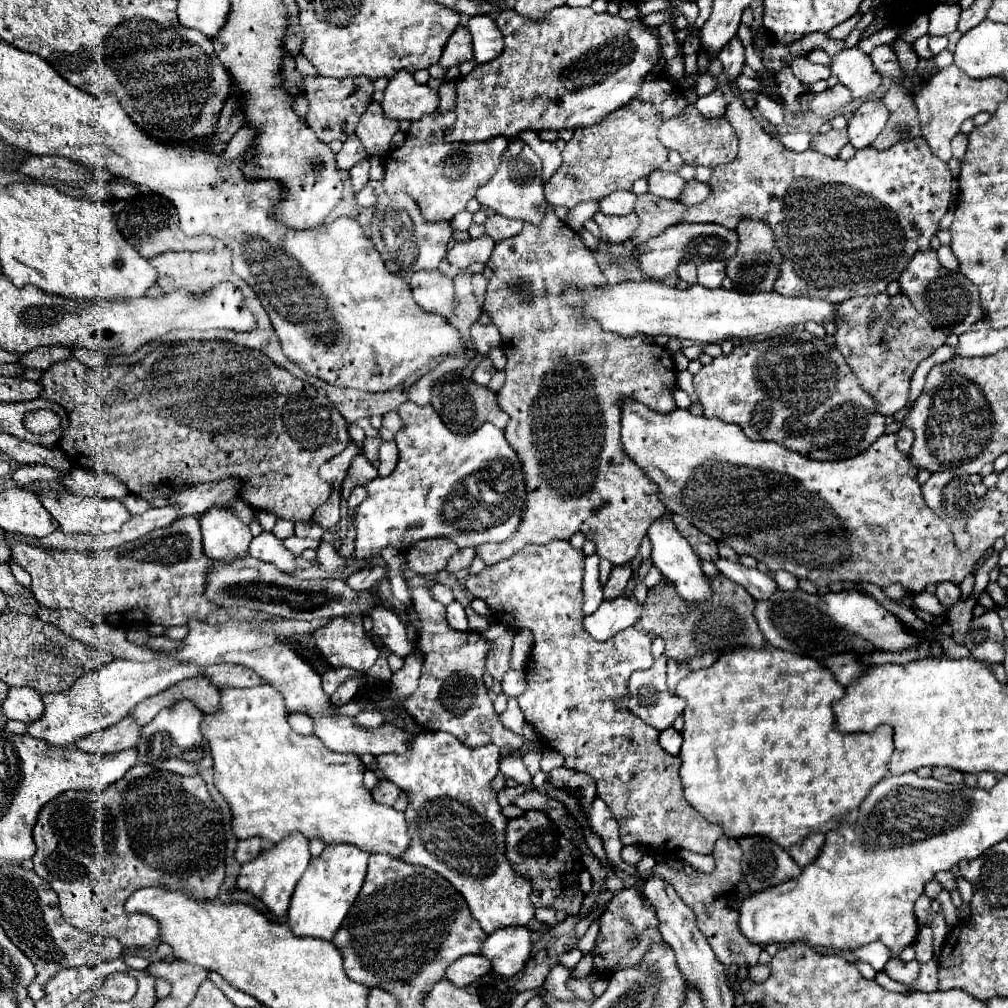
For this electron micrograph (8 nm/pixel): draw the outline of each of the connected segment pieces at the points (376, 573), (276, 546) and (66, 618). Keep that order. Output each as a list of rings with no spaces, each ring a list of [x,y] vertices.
[[[367,566],[367,568],[361,568],[357,570],[355,574],[351,574],[347,578],[347,584],[353,588],[353,590],[367,590],[375,584],[379,584],[383,578],[385,578],[385,566]]]
[[[261,532],[259,536],[255,536],[249,544],[249,554],[257,560],[279,566],[279,570],[283,572],[289,572],[289,574],[297,572],[295,556],[283,546],[283,540],[279,540],[273,532]]]
[[[47,608],[37,610],[37,616],[43,618],[43,622],[51,622],[59,626],[59,630],[85,644],[91,644],[95,648],[105,648],[115,658],[155,658],[157,654],[155,650],[127,642],[125,632],[121,628],[107,624],[93,624],[81,614],[75,614],[73,610],[59,610],[59,616],[55,614],[57,612],[51,612]]]

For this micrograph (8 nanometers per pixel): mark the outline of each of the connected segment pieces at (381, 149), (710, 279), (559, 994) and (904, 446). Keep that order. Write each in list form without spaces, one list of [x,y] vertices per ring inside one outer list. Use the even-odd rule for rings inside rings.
[[[373,102],[365,110],[361,120],[357,122],[355,134],[363,142],[365,150],[369,152],[369,156],[381,158],[381,156],[385,156],[389,152],[391,138],[393,138],[393,134],[397,130],[399,130],[399,122],[397,120],[389,120],[385,116],[385,112],[381,110],[381,104]]]
[[[705,262],[697,268],[697,282],[705,288],[719,288],[725,278],[725,262]]]
[[[555,966],[545,978],[543,992],[549,992],[553,998],[557,998],[561,1002],[573,1002],[577,996],[565,984],[569,980],[569,976],[571,976],[571,970],[567,970],[563,966]]]
[[[901,420],[901,428],[899,428],[899,432],[897,432],[897,444],[899,444],[899,450],[901,450],[901,452],[909,454],[911,444],[913,444],[913,432],[911,432],[911,428],[907,428],[907,426],[903,424],[903,420]]]

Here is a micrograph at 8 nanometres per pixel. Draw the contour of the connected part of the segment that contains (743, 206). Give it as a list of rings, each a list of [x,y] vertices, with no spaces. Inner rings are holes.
[[[739,98],[727,104],[725,116],[739,138],[739,152],[735,160],[713,170],[709,180],[711,196],[707,202],[691,206],[683,222],[715,222],[725,228],[735,228],[741,218],[753,218],[771,224],[785,260],[775,292],[789,298],[819,298],[829,304],[839,304],[851,296],[877,294],[891,280],[899,278],[917,250],[929,248],[931,236],[939,230],[939,220],[949,210],[953,176],[947,164],[931,152],[925,138],[917,136],[883,152],[867,146],[857,150],[851,160],[841,160],[813,150],[801,154],[787,150],[759,126]]]

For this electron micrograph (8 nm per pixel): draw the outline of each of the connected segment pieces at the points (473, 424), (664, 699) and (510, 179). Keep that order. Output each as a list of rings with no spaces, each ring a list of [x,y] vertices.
[[[451,374],[451,376],[437,380],[431,388],[431,406],[437,410],[437,414],[445,422],[445,426],[459,434],[469,434],[469,432],[477,430],[485,420],[493,422],[499,428],[505,428],[509,422],[509,416],[499,408],[497,400],[495,400],[495,392],[489,390],[487,386],[475,384],[471,378],[467,378],[463,374]]]
[[[661,656],[653,668],[635,672],[629,678],[629,710],[657,730],[673,726],[685,708],[683,698],[673,696],[665,684],[659,684],[659,676],[665,676],[665,662],[667,658]]]
[[[515,138],[509,142],[507,150],[501,156],[501,164],[497,172],[491,176],[491,180],[485,186],[477,190],[477,200],[481,202],[481,206],[487,206],[493,212],[499,212],[501,216],[507,216],[507,218],[525,220],[531,224],[539,224],[543,220],[547,200],[543,194],[541,162],[521,138]]]

